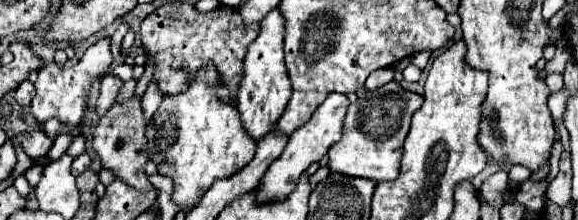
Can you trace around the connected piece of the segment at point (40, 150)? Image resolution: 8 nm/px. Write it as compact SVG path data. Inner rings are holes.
M44 131L20 133L20 135L16 135L16 139L22 145L22 149L26 151L26 155L32 157L32 159L44 157L50 151L50 147L52 147L52 139Z

